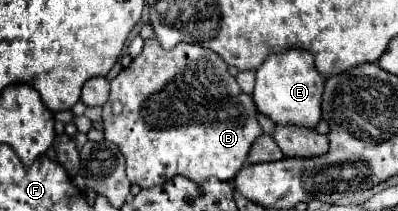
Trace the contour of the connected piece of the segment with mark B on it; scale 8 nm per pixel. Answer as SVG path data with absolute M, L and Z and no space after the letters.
M156 39L146 41L142 53L114 77L102 119L106 139L118 143L126 159L130 183L142 189L160 185L174 175L184 175L194 183L210 177L228 181L242 169L250 145L262 133L252 97L240 91L236 79L228 73L228 65L214 51L192 43L178 43L174 49L166 51Z

